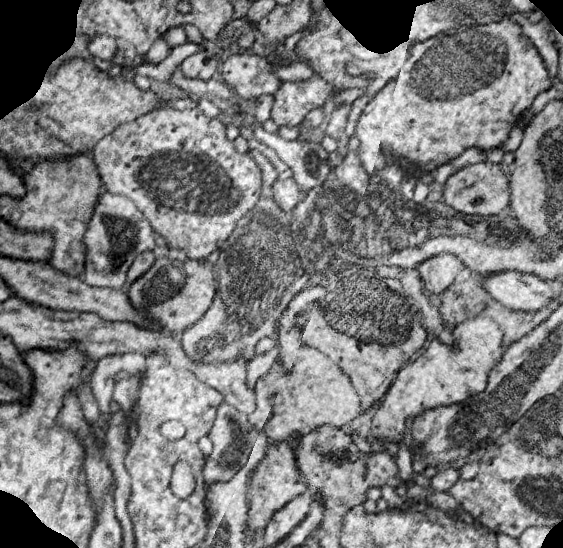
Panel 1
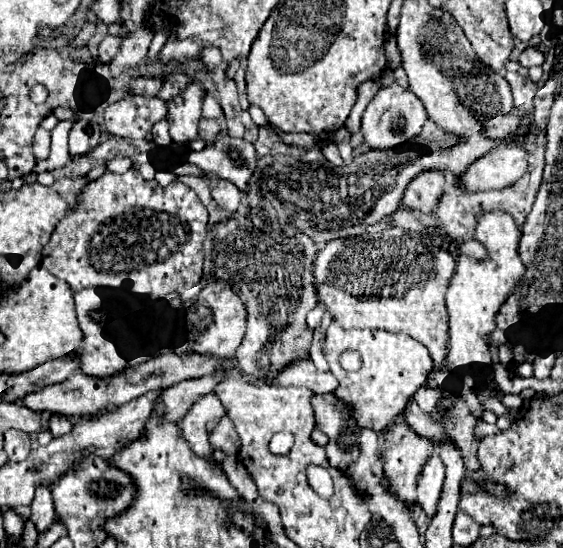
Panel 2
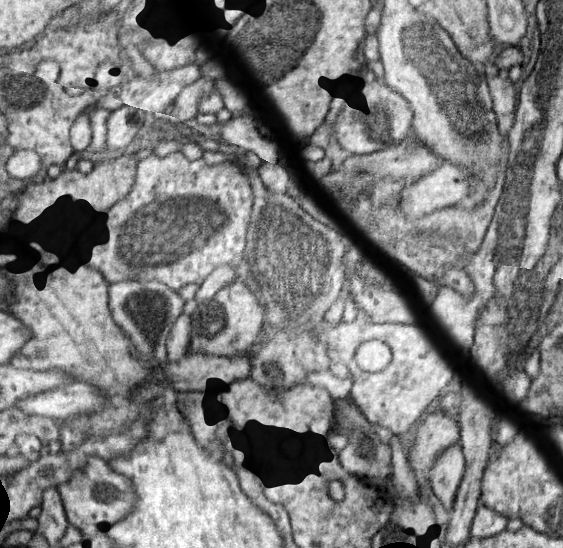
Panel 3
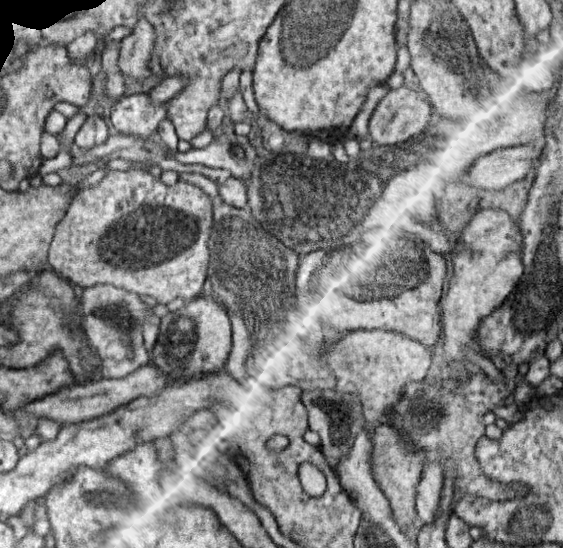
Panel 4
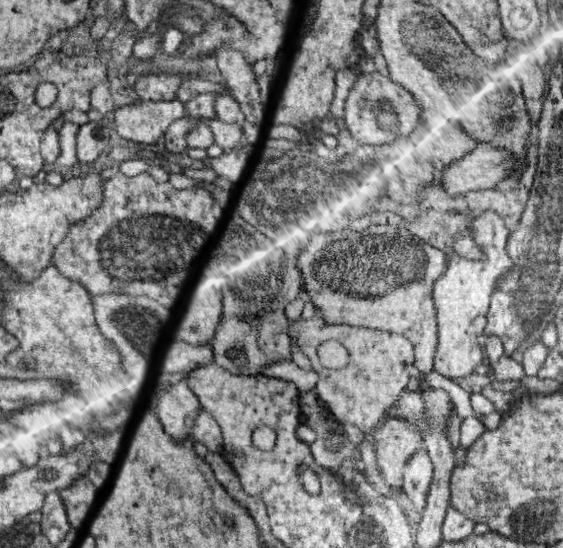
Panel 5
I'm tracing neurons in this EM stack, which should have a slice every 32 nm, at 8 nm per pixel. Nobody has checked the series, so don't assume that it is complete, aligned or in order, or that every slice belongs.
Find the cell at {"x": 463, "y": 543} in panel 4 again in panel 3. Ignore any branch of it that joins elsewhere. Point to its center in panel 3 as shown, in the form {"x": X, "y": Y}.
{"x": 486, "y": 524}

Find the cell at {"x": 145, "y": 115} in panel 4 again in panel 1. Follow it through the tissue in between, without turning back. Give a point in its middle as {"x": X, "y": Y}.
{"x": 250, "y": 77}

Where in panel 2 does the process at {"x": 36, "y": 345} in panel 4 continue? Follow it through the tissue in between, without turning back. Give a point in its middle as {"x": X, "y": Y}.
{"x": 39, "y": 318}

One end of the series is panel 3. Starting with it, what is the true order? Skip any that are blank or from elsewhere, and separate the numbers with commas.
3, 5, 2, 1, 4

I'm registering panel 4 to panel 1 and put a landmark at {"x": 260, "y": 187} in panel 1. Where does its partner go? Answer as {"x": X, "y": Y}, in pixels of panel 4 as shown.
{"x": 208, "y": 202}

